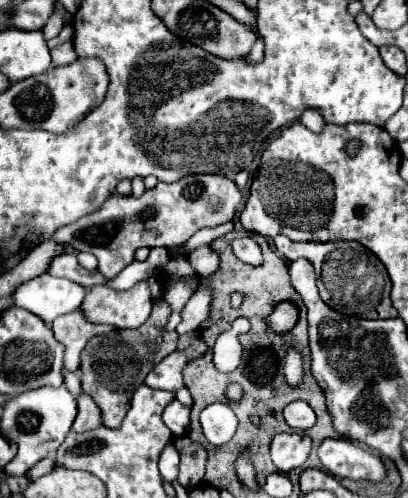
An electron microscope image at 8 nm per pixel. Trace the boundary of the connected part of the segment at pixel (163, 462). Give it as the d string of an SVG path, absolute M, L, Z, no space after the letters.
M167 444L159 458L159 472L167 482L173 482L177 478L177 466L179 466L179 452L173 444Z

